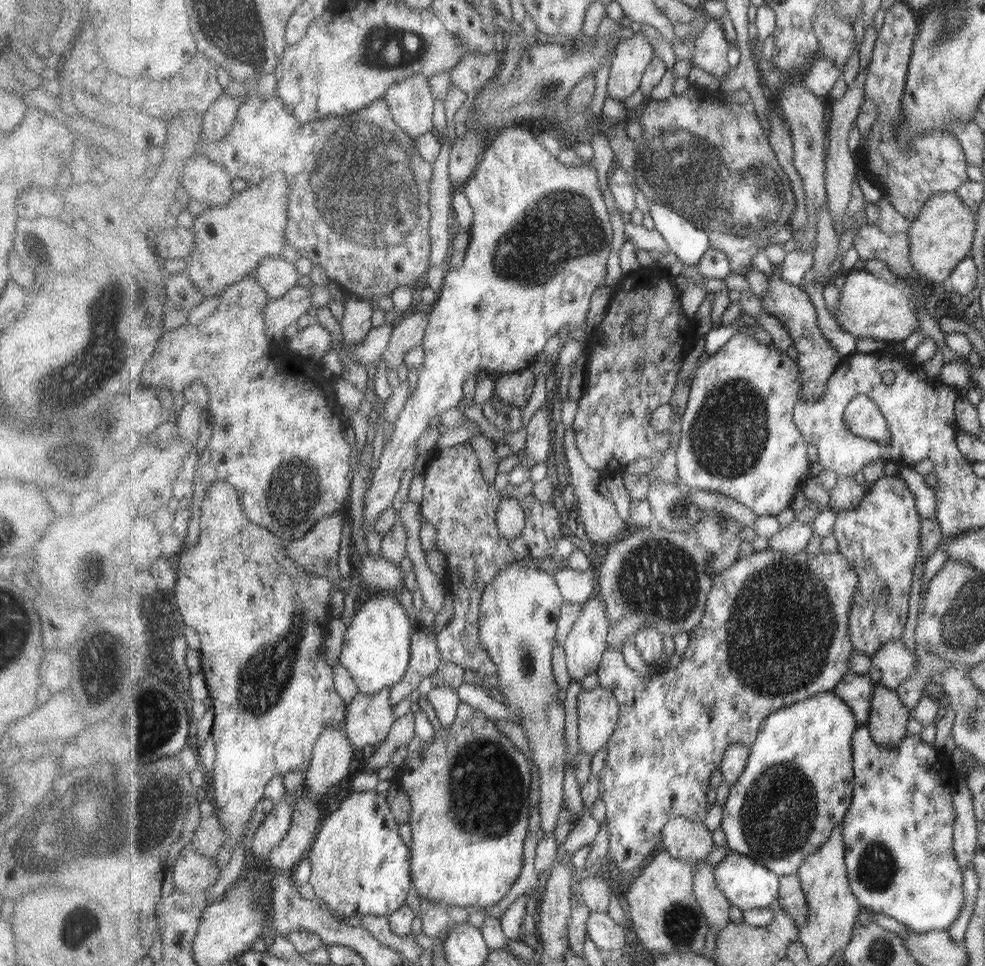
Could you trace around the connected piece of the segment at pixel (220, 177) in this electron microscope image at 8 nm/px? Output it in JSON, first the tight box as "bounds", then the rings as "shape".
{"bounds":[180,154,235,207],"shape":[[[203,154],[184,159],[182,166],[180,182],[190,201],[211,207],[224,207],[231,202],[235,193],[225,166]]]}

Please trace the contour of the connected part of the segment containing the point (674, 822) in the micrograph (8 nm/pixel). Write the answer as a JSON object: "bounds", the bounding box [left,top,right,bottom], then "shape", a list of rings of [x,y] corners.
{"bounds":[663,817,715,862],"shape":[[[671,817],[663,830],[663,846],[671,856],[684,861],[697,862],[711,854],[715,848],[711,830],[701,822],[687,817]]]}

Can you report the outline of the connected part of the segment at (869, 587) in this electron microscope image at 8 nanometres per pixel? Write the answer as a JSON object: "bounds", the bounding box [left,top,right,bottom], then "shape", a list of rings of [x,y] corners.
{"bounds":[833,474,922,655],"shape":[[[895,474],[882,476],[875,481],[866,494],[862,504],[851,511],[836,512],[833,536],[838,542],[838,552],[843,553],[855,571],[859,573],[859,588],[855,594],[852,614],[849,618],[849,633],[855,650],[875,655],[887,642],[899,640],[905,632],[905,624],[909,618],[909,598],[915,578],[915,562],[922,549],[922,514],[918,512],[917,498],[907,482]]]}

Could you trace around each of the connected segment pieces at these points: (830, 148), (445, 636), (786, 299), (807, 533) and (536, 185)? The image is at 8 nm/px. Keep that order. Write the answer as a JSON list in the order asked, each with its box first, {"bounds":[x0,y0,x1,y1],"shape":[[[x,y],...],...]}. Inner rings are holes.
[{"bounds":[825,66,869,221],"shape":[[[869,66],[859,71],[845,94],[840,99],[836,99],[830,103],[830,132],[828,133],[830,142],[827,146],[827,158],[825,158],[825,176],[828,192],[827,207],[829,207],[831,215],[833,215],[833,221],[844,216],[844,212],[847,210],[851,198],[853,198],[853,180],[858,175],[859,161],[858,158],[851,156],[851,152],[849,152],[849,136],[851,136],[852,128],[856,126],[859,113],[866,101],[865,80],[867,80],[869,72]]]},{"bounds":[421,443,567,679],"shape":[[[468,443],[452,446],[438,453],[431,454],[425,466],[425,491],[424,500],[421,503],[422,516],[427,522],[433,525],[436,530],[435,546],[441,551],[449,566],[449,576],[451,576],[451,593],[453,596],[453,616],[452,619],[442,628],[437,636],[437,645],[441,651],[443,662],[451,662],[463,667],[465,670],[476,671],[480,676],[495,679],[497,675],[497,665],[491,660],[491,656],[483,644],[481,644],[479,618],[480,605],[482,604],[482,594],[487,585],[497,577],[499,571],[507,565],[514,564],[523,558],[541,559],[548,558],[555,552],[557,541],[567,534],[567,528],[563,524],[563,513],[554,502],[541,502],[539,498],[533,497],[533,488],[526,486],[509,485],[504,490],[498,490],[495,484],[489,484],[483,478],[483,470],[479,466],[477,452]],[[504,499],[519,499],[524,507],[528,522],[522,538],[505,539],[499,531],[497,525],[497,512],[500,503]]]},{"bounds":[761,264,844,398],"shape":[[[783,264],[773,266],[776,272],[768,276],[770,278],[769,294],[765,298],[761,298],[761,301],[763,301],[765,312],[777,317],[783,327],[787,327],[789,334],[795,340],[799,352],[798,366],[803,376],[802,392],[805,394],[805,398],[819,398],[819,396],[825,394],[831,376],[838,370],[844,357],[839,356],[839,352],[833,348],[833,344],[821,332],[817,308],[811,302],[809,294],[801,289],[799,285],[790,284],[780,278],[781,265]]]},{"bounds":[769,520,814,553],"shape":[[[795,520],[769,540],[769,549],[785,551],[785,553],[799,553],[807,550],[809,540],[813,538],[814,524],[802,524]]]},{"bounds":[361,126,613,534],"shape":[[[506,126],[490,140],[481,162],[479,162],[475,172],[473,172],[473,176],[462,187],[465,195],[469,197],[475,213],[469,232],[468,249],[460,268],[449,269],[447,271],[441,287],[440,296],[437,297],[437,301],[433,304],[433,312],[429,312],[429,325],[427,325],[425,338],[423,339],[423,347],[427,351],[425,364],[423,364],[422,369],[418,370],[418,380],[415,389],[410,394],[410,398],[406,402],[403,410],[398,414],[393,431],[394,436],[389,441],[385,441],[378,468],[365,494],[363,508],[364,522],[361,526],[361,530],[365,534],[374,530],[373,526],[379,520],[379,516],[383,514],[383,510],[387,510],[387,508],[393,506],[395,496],[397,496],[397,492],[401,488],[403,472],[414,466],[419,454],[419,440],[431,428],[429,420],[433,417],[440,416],[440,414],[443,414],[449,408],[456,409],[460,404],[463,398],[463,384],[465,384],[465,380],[467,380],[469,374],[476,376],[478,372],[481,374],[483,370],[485,370],[486,374],[491,374],[492,376],[503,373],[522,373],[530,365],[535,364],[537,354],[543,353],[543,348],[549,342],[549,338],[553,338],[561,328],[567,326],[570,330],[575,330],[575,328],[583,329],[585,322],[587,322],[587,316],[589,316],[589,308],[591,308],[591,296],[593,296],[593,292],[607,278],[607,258],[611,254],[611,244],[613,244],[613,224],[611,224],[609,206],[607,206],[605,194],[601,192],[599,186],[601,186],[601,182],[599,182],[599,174],[597,174],[595,166],[589,164],[581,165],[581,167],[572,167],[561,164],[558,157],[553,156],[549,150],[545,150],[545,146],[541,144],[539,139],[537,140],[537,134],[533,134],[533,132],[527,132],[527,130],[516,126]]]}]

